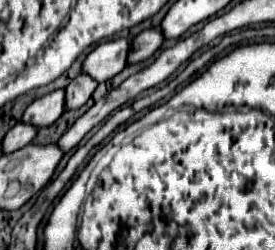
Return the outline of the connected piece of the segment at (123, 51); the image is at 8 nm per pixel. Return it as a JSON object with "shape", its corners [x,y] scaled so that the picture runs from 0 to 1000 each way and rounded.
{"shape":[[[415,156],[356,180],[305,244],[305,292],[320,292],[356,332],[407,316],[429,300],[465,244],[473,164],[465,156]]]}

